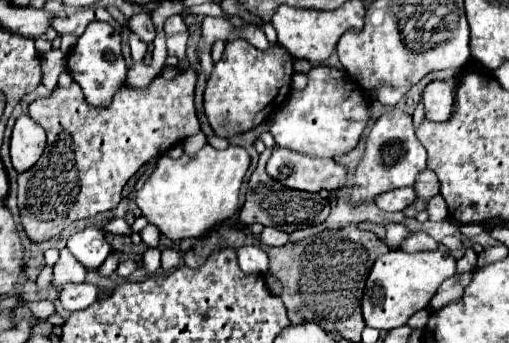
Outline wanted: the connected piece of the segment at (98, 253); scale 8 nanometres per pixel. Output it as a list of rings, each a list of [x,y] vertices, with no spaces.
[[[86,227],[68,237],[66,249],[86,267],[96,269],[104,263],[112,247],[104,239],[104,231],[98,227]]]

